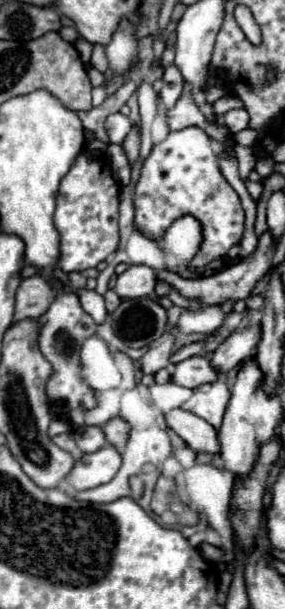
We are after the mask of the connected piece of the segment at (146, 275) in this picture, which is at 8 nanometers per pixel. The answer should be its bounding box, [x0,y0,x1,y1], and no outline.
[115,265,157,299]

